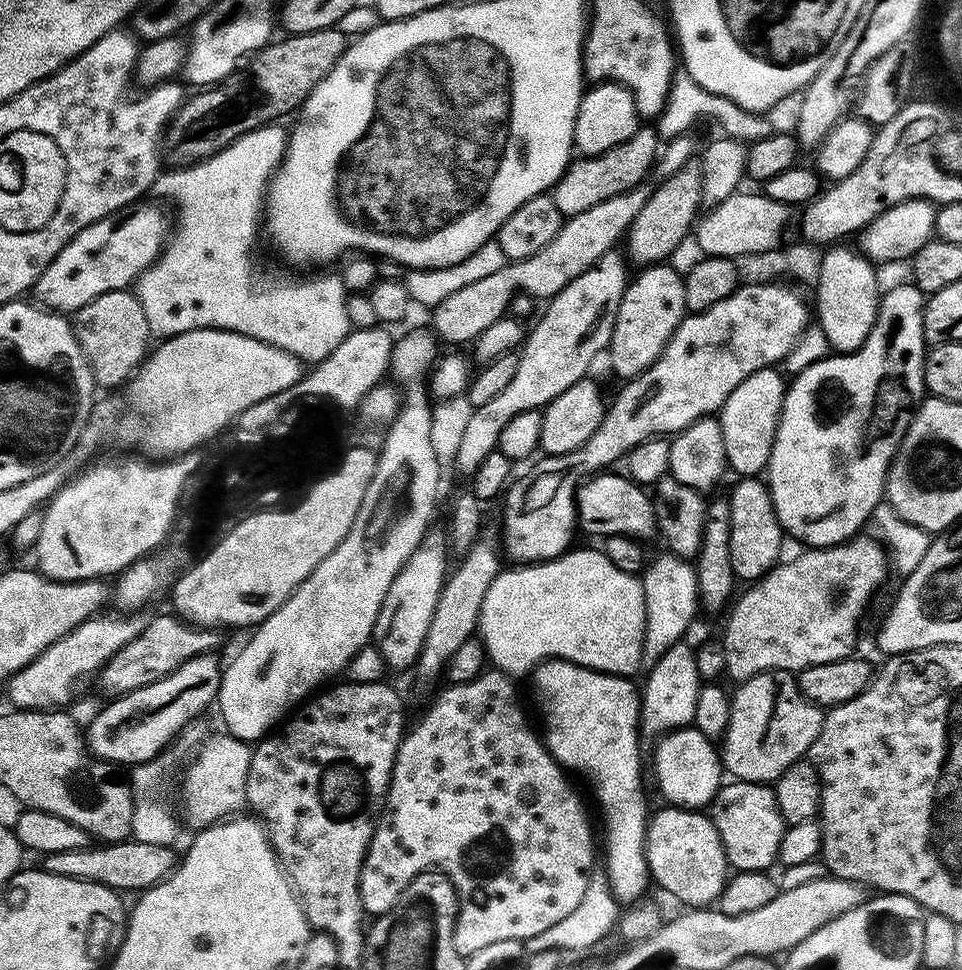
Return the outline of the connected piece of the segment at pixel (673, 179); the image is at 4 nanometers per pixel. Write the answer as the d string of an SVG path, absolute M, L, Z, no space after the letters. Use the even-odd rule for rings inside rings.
M699 159L688 160L681 169L675 170L656 185L651 189L649 200L639 211L638 216L634 218L626 233L626 242L628 240L626 256L632 264L633 262L640 264L636 266L651 266L667 261L669 259L667 256L687 236L689 239L702 212L700 202L702 198L702 170Z

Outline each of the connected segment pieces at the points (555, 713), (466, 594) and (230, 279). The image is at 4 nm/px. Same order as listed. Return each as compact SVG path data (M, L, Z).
M569 660L537 664L530 673L531 680L544 715L543 735L548 752L561 768L573 768L589 776L596 787L604 811L602 867L608 873L612 893L620 902L639 901L650 885L645 852L650 809L644 797L644 776L640 773L641 693L629 677L595 672Z
M480 538L459 561L460 566L457 570L455 567L451 575L445 579L438 606L434 610L434 618L430 622L428 637L414 665L414 672L420 675L422 687L430 687L439 676L441 679L448 667L448 659L460 649L461 644L473 639L478 628L482 602L486 598L486 590L490 590L490 582L494 582L494 578L502 571L500 560L502 561L502 556L497 545L495 548L486 538Z
M274 123L256 128L197 164L168 170L172 172L165 171L156 177L151 191L173 200L180 213L174 216L174 231L163 252L134 285L134 293L142 306L151 337L163 340L190 330L220 328L282 349L300 359L301 363L317 364L333 353L351 332L346 313L348 293L338 274L298 283L268 280L256 273L252 251L256 248L256 235L262 232L266 193L288 150L289 133L283 132L280 127L279 123Z

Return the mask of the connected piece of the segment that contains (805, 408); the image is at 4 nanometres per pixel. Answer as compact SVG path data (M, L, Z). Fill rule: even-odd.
M907 282L908 284L900 284L897 288L892 288L883 293L880 297L880 308L876 311L876 321L874 326L870 330L870 334L866 338L866 342L857 352L850 352L847 354L829 354L824 357L823 360L816 360L810 366L806 366L806 370L795 373L791 377L790 383L787 385L784 394L784 405L781 406L780 420L777 422L776 440L773 442L772 453L769 454L769 460L766 467L766 475L768 474L768 485L766 485L767 491L770 493L772 498L772 505L776 511L776 517L780 523L781 528L784 529L785 533L789 537L792 536L796 540L801 540L802 545L811 546L812 548L831 548L833 545L842 544L845 541L851 540L854 536L861 531L863 524L864 526L871 521L872 511L881 501L885 499L884 495L884 483L888 481L888 467L892 465L892 459L896 457L896 450L900 447L900 439L904 437L904 432L908 429L908 423L912 421L912 411L919 405L922 397L925 395L926 389L924 387L924 358L926 355L926 341L924 338L924 305L926 303L925 293L921 292L916 287L915 283Z

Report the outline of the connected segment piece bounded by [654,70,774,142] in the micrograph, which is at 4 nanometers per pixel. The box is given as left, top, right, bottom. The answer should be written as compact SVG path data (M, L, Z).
M680 70L672 78L672 94L668 97L668 105L655 121L654 127L661 137L671 138L691 133L691 128L699 120L713 120L721 128L719 131L731 140L755 142L770 138L774 134L774 128L768 118L764 114L747 112L734 102L698 86L698 82L694 82L694 78L690 78L687 71Z

